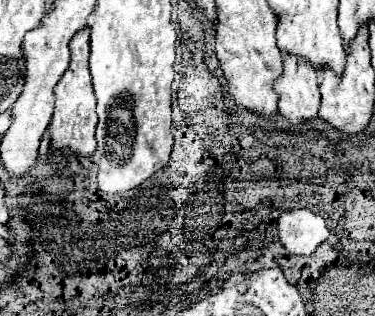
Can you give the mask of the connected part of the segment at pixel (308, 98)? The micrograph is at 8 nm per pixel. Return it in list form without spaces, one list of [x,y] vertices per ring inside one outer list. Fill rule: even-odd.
[[[284,55],[284,73],[274,83],[280,95],[278,109],[292,123],[308,123],[318,119],[320,91],[318,91],[318,71],[310,69],[302,57]]]

